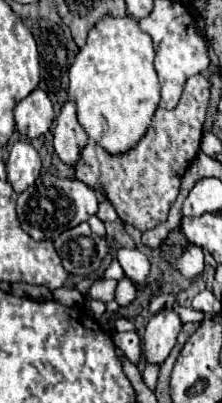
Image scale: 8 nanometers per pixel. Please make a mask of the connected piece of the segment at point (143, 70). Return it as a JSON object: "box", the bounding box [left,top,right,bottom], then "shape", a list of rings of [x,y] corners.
{"box":[68,16,160,154],"shape":[[[106,16],[96,22],[68,76],[68,90],[76,100],[78,122],[90,140],[108,154],[124,154],[144,138],[160,102],[160,84],[154,70],[152,38],[138,28],[138,22],[128,16]]]}

